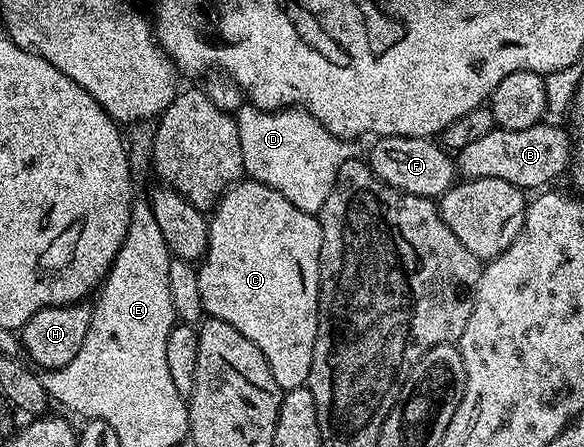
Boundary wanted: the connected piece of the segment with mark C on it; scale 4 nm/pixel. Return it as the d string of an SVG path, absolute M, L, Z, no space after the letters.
M242 179L231 185L222 194L222 198L218 200L217 205L212 210L212 216L209 218L208 224L210 234L208 235L206 256L202 258L197 266L203 314L206 317L224 319L224 323L232 323L232 327L236 327L236 331L240 331L245 337L252 339L256 343L256 347L260 347L264 359L268 359L268 367L272 367L272 379L276 379L276 383L283 391L303 388L310 380L312 351L318 334L318 260L320 259L320 247L322 246L322 228L317 216L300 211L300 207L292 207L292 203L288 203L288 199L284 199L284 195L280 195L280 191L272 191L272 187L268 187L264 183Z

